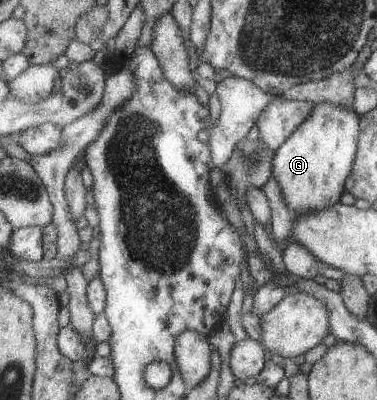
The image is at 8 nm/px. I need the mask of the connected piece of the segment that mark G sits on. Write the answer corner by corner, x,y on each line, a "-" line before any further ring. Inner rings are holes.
329,103
316,104
310,115
274,152
272,177
279,185
284,205
293,214
312,213
339,203
356,151
358,117
352,109

